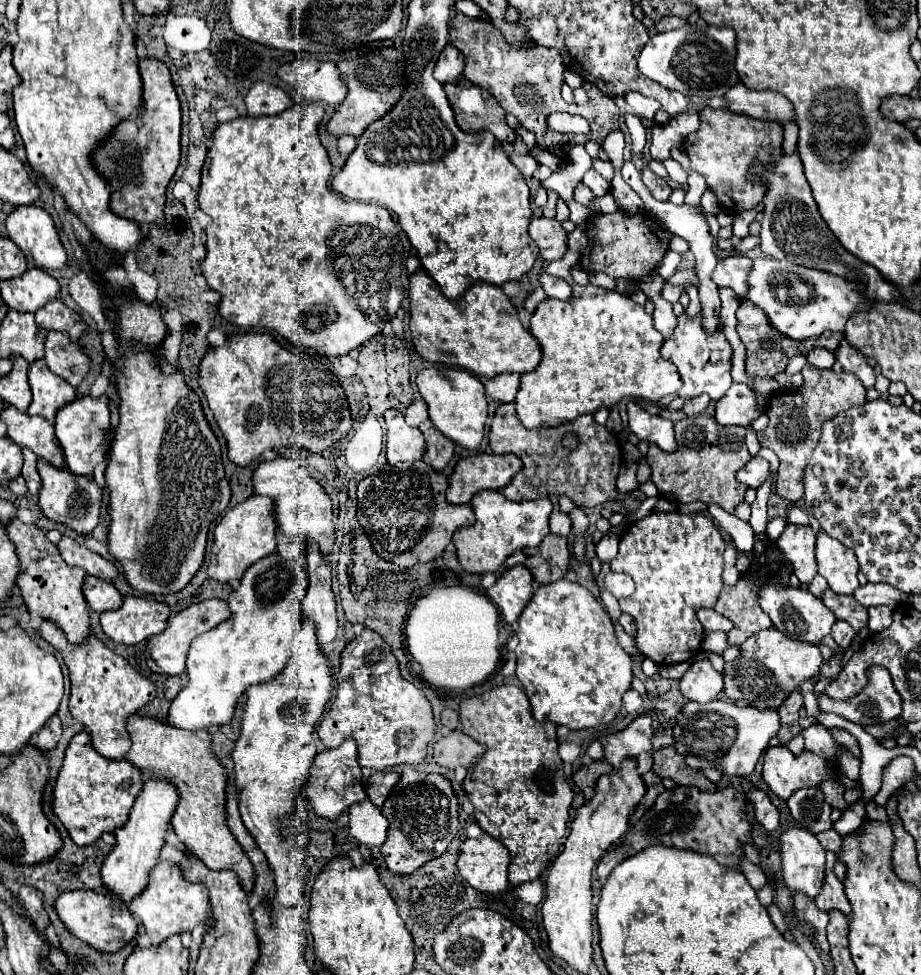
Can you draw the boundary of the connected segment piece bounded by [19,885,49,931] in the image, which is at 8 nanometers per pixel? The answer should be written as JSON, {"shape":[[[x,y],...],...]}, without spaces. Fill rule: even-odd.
{"shape":[[[23,885],[21,891],[19,891],[19,897],[23,901],[23,907],[25,907],[27,915],[35,921],[37,929],[45,931],[49,917],[47,917],[45,909],[43,909],[43,893],[39,889],[31,887],[31,885]]]}

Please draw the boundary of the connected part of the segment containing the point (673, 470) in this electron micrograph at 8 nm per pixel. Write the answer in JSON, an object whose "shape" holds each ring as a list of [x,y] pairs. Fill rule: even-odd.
{"shape":[[[709,415],[683,417],[675,423],[675,435],[679,449],[675,453],[665,453],[659,447],[649,447],[647,463],[651,465],[651,481],[659,489],[663,499],[673,503],[717,503],[727,513],[733,513],[745,499],[747,485],[735,479],[737,469],[747,465],[751,459],[745,447],[745,427],[723,427]]]}

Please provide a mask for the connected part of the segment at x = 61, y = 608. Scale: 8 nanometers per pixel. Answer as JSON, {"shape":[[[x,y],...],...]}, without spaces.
{"shape":[[[13,519],[7,527],[9,539],[15,545],[21,573],[17,577],[17,585],[21,589],[21,595],[25,599],[25,605],[29,609],[31,617],[45,617],[53,621],[73,645],[83,645],[85,639],[89,639],[91,633],[91,621],[89,621],[89,605],[83,597],[83,581],[87,573],[77,567],[69,567],[57,545],[51,543],[35,525],[25,525],[19,519]]]}

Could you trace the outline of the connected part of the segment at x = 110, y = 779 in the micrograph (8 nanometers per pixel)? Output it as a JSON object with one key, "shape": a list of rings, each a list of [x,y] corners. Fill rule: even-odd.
{"shape":[[[81,731],[71,739],[65,751],[53,791],[53,811],[77,845],[89,845],[97,841],[105,831],[115,831],[125,825],[129,809],[141,789],[143,777],[139,769],[135,769],[125,759],[109,761],[101,757],[93,749],[89,735]]]}

